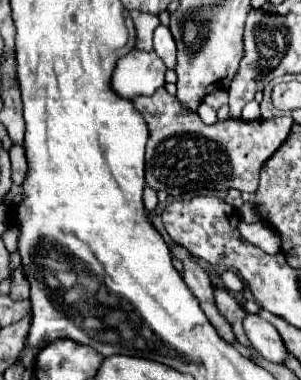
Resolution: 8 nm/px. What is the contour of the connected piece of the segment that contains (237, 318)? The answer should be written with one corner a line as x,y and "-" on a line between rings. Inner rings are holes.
215,288
215,300
217,300
217,310
219,310
219,314
231,324
231,328
233,328
233,332
235,332
235,338
239,340
239,344
243,344
243,346
251,346
251,342
247,340
247,336
245,336
245,332
243,332
243,320
245,320
245,316
247,316
247,312
235,302
235,298
229,294
229,292
225,292
225,290
219,290
219,288

